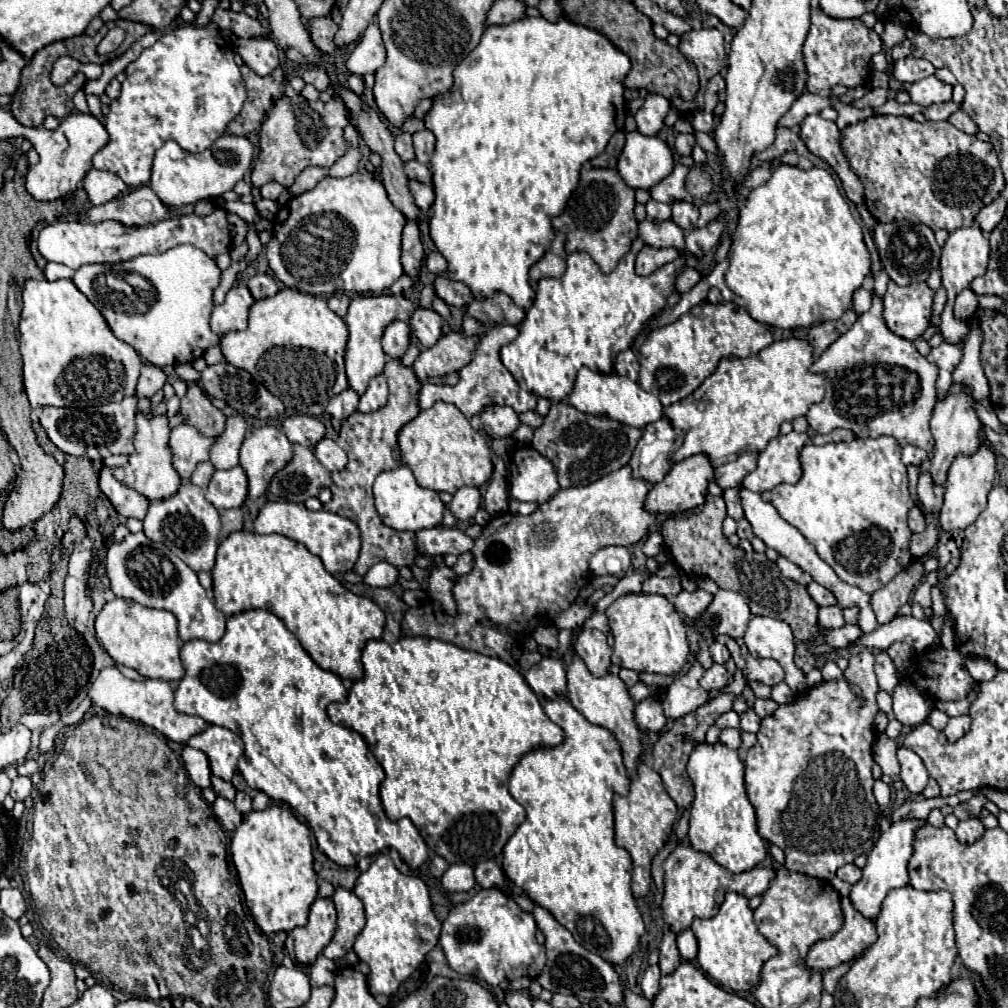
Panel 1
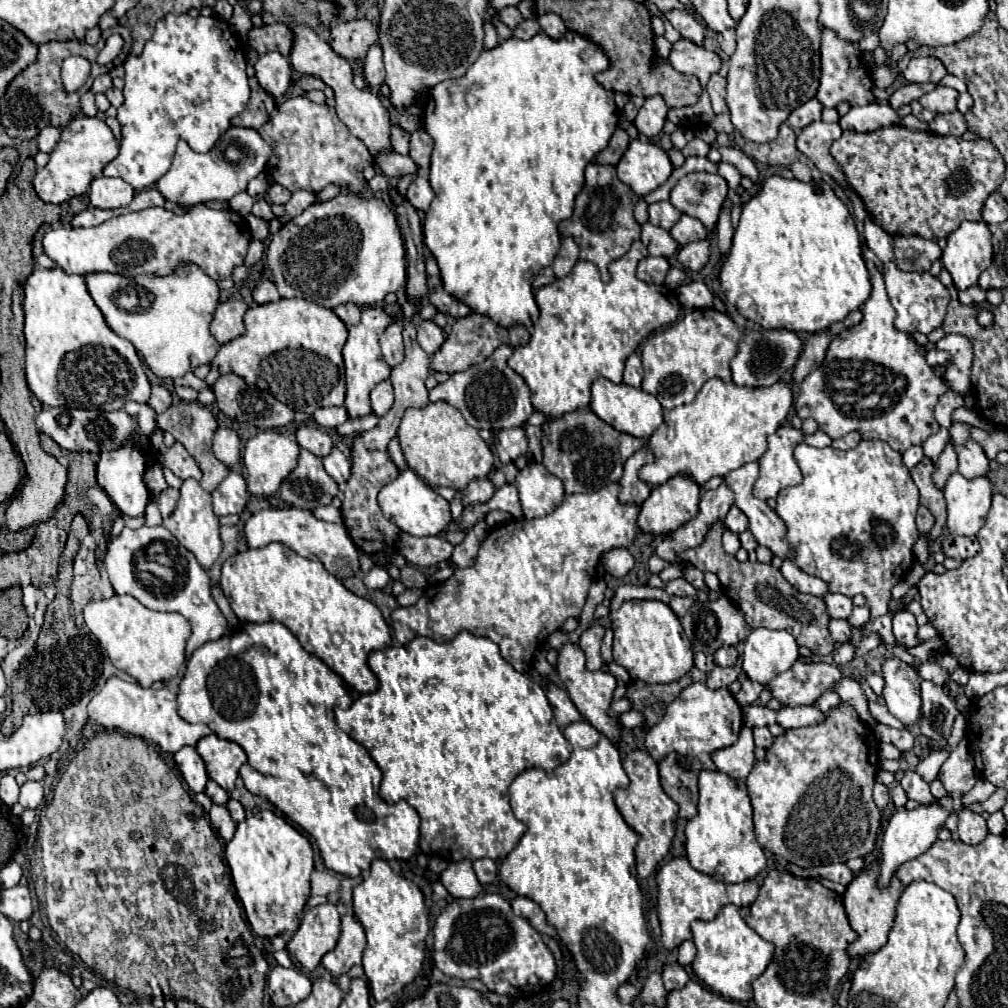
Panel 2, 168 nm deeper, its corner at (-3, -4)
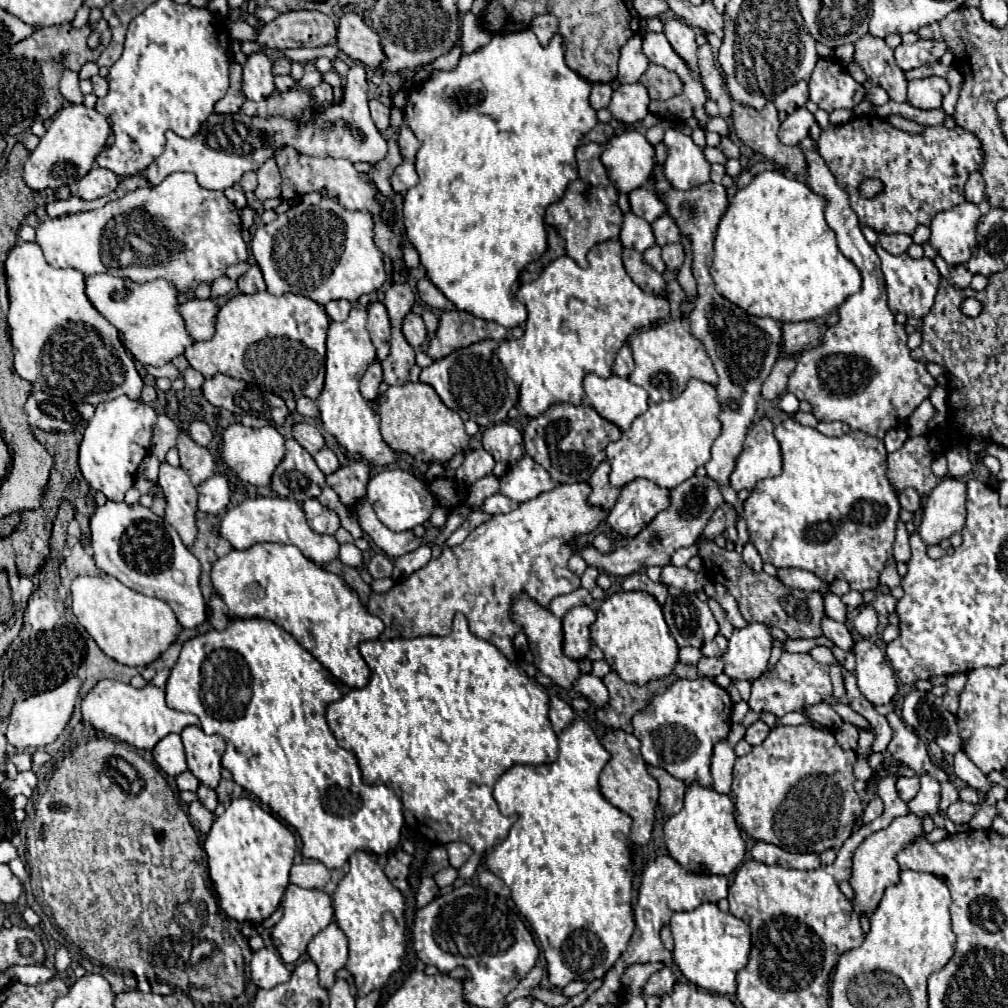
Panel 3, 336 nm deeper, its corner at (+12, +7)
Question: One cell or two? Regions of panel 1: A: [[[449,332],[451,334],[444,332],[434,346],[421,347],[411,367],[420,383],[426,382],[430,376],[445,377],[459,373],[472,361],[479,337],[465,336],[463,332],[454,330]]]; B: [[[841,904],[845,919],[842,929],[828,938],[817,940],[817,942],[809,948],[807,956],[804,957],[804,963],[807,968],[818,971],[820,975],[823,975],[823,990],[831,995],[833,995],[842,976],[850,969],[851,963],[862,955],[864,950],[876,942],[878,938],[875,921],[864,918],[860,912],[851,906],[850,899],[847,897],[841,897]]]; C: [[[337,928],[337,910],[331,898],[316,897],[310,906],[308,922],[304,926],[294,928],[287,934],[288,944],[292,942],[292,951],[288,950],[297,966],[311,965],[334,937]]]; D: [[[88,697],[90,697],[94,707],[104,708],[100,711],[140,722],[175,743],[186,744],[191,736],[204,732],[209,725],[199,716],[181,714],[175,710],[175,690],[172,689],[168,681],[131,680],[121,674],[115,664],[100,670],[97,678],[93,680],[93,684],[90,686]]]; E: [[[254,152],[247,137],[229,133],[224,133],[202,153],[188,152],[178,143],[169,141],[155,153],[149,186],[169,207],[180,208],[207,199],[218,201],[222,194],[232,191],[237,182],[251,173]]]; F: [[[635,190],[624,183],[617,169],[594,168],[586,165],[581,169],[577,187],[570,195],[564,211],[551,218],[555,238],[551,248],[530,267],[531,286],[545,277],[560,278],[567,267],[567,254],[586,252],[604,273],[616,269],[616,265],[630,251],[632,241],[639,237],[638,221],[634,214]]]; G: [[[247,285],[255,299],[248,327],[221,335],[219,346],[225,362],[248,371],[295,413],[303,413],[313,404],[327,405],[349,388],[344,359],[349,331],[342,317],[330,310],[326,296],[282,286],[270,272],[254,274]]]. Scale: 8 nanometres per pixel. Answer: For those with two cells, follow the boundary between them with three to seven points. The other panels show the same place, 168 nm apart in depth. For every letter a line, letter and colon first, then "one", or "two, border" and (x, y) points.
A: one
B: two, border (850, 963), (842, 962), (822, 974)
C: one
D: one
E: one
F: two, border (556, 232), (559, 230), (564, 235), (562, 246), (567, 253)
G: two, border (282, 286), (276, 293), (255, 300)

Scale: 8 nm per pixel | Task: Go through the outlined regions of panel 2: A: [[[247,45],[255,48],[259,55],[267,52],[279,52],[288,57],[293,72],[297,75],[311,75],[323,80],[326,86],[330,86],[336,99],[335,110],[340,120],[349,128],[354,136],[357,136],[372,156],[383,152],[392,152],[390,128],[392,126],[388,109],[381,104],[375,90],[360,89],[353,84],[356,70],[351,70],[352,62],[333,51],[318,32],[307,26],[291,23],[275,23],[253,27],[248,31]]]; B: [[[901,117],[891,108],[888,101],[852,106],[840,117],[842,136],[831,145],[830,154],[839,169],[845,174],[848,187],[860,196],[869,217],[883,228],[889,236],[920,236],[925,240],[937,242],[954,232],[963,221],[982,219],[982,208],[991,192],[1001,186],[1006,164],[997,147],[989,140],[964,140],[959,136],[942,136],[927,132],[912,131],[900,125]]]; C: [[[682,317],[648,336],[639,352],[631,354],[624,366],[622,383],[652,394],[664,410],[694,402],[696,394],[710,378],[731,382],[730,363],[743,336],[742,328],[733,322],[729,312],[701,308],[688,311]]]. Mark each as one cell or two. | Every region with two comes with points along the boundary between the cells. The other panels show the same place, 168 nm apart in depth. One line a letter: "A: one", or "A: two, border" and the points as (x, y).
A: two, border (290, 25), (289, 27), (293, 32), (293, 40), (288, 57)
B: two, border (899, 125), (891, 124), (865, 132), (854, 130), (842, 131)
C: two, border (639, 352), (643, 368), (642, 387)

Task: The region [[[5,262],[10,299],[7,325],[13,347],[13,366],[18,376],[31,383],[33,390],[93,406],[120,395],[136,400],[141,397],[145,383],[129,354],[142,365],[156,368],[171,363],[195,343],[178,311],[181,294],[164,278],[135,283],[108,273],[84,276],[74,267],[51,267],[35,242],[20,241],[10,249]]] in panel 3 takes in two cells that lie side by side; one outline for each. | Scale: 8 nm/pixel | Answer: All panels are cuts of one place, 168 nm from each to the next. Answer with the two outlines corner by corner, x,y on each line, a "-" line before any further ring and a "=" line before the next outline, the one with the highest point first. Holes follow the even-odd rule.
20,241
10,249
5,262
10,299
7,325
13,347
13,366
17,375
30,382
33,390
63,397
73,403
89,403
95,406
120,395
133,400
140,398
145,383
121,343
118,329
96,311
86,296
84,273
74,267
51,267
46,262
40,245
35,242
=
108,273
85,276
85,293
92,306
119,331
121,343
144,366
162,367
195,343
178,311
180,292
171,281
156,278
144,283

